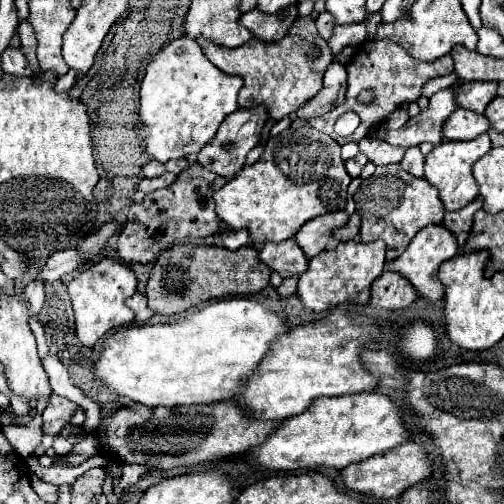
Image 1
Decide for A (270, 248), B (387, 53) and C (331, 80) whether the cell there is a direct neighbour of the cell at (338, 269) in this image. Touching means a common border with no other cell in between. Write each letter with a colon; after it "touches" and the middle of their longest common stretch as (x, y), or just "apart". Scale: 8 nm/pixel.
A: touches (306, 268)
B: apart
C: apart

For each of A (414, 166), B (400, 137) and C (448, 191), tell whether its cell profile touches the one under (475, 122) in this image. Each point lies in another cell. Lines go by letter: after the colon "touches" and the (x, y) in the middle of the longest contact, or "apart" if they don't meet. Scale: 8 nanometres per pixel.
A: apart
B: touches (444, 123)
C: touches (465, 140)

